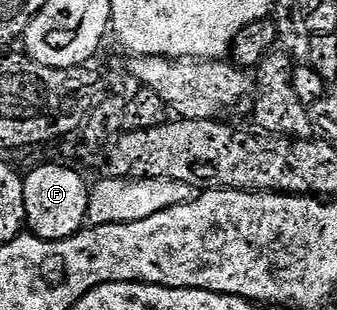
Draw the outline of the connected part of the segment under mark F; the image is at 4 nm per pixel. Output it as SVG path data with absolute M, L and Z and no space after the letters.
M46 163L35 171L25 172L22 180L24 209L29 230L40 239L67 239L83 230L90 209L91 188L70 167Z

